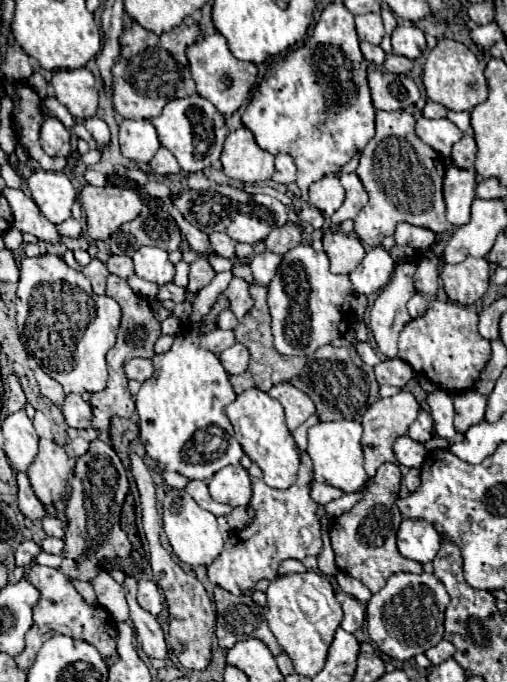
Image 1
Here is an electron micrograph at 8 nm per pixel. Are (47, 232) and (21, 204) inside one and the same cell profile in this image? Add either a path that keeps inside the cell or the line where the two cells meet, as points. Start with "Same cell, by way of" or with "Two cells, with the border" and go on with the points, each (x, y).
Same cell, by way of (38, 226)

